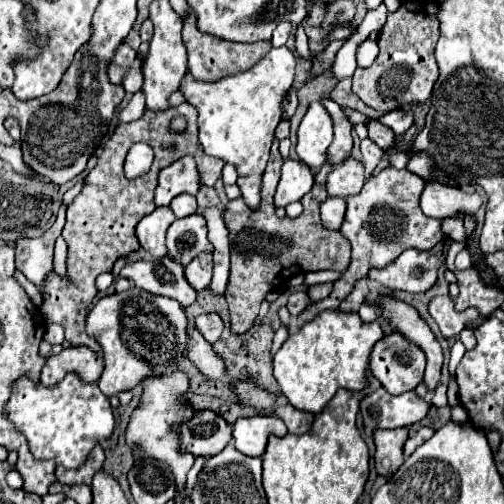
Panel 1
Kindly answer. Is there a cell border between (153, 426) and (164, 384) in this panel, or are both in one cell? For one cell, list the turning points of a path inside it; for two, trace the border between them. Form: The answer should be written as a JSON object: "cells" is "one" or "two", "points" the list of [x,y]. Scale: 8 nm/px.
{"cells":"one","points":[[156,406]]}

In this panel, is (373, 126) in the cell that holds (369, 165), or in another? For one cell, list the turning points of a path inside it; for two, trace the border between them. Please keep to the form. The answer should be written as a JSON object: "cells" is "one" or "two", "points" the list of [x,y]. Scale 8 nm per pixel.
{"cells":"two","points":[[368,137],[369,139],[371,139],[371,141],[374,141],[379,147],[385,148],[387,150]]}

